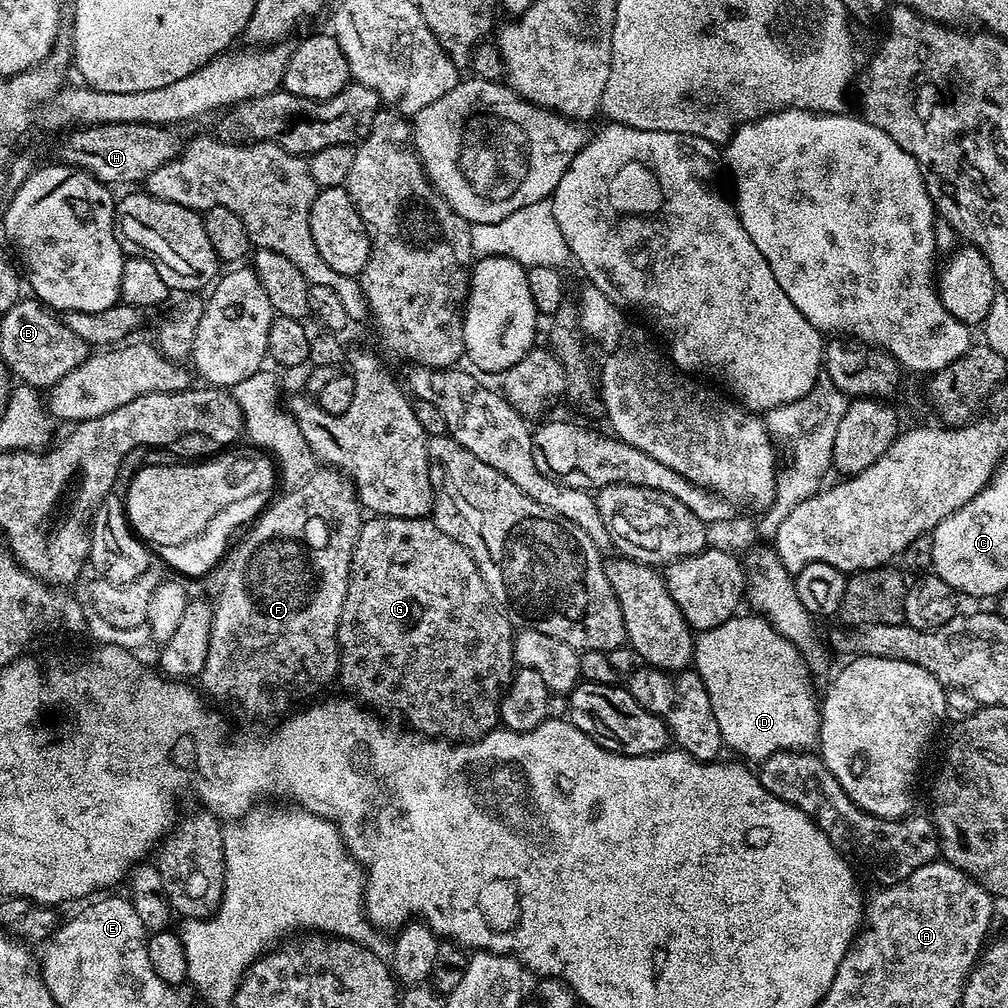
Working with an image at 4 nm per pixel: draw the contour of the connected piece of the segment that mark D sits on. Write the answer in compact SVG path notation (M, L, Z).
M737 614L732 616L720 626L712 627L706 632L699 633L693 641L693 667L694 670L702 678L703 685L706 686L707 693L710 697L710 704L713 707L714 718L718 721L719 729L722 730L725 745L730 749L734 748L742 755L762 762L769 757L770 754L782 751L807 751L811 749L818 741L820 735L820 700L818 692L814 688L814 674L808 665L807 660L801 654L797 647L794 646L786 637L781 635L779 631L768 620L765 620L758 614L752 616L743 616Z

